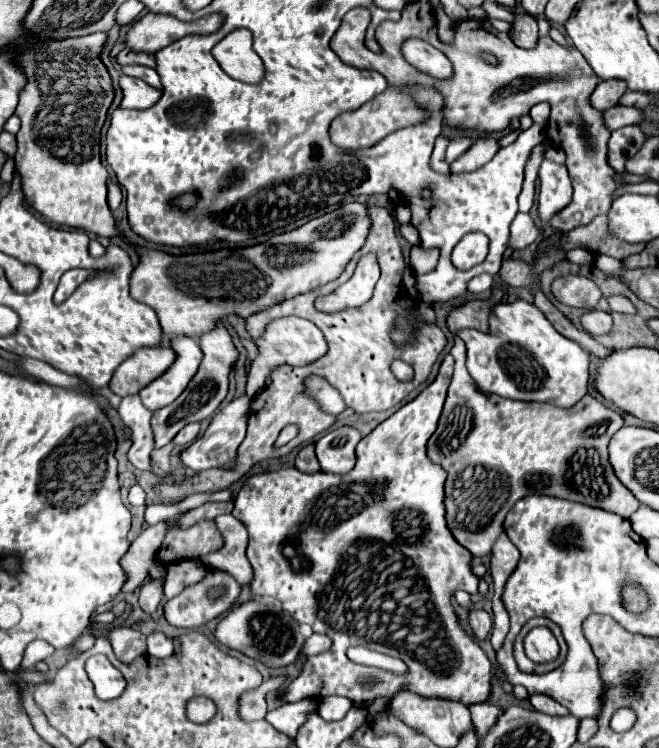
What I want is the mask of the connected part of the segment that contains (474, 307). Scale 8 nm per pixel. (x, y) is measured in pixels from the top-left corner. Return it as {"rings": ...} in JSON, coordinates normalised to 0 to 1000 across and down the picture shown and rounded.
{"rings":[[[715,401],[697,412],[687,412],[684,420],[678,422],[678,439],[684,447],[706,441],[706,439],[721,439],[727,444],[742,444],[742,409],[736,401]]]}

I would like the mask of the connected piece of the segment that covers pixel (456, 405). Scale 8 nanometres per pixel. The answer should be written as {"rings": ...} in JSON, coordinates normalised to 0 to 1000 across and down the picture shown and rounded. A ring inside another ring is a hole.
{"rings":[[[690,449],[684,476],[690,479],[690,497],[666,570],[651,586],[648,607],[681,634],[675,644],[681,709],[718,743],[745,741],[748,733],[745,770],[751,797],[760,797],[769,773],[788,751],[788,735],[763,711],[763,695],[785,668],[803,660],[833,660],[936,684],[945,693],[954,693],[973,674],[942,647],[924,620],[924,588],[945,570],[939,551],[915,543],[897,527],[885,529],[866,545],[848,545],[839,540],[788,537],[733,524],[706,495],[706,460],[697,449]],[[709,559],[715,559],[712,578]],[[894,575],[900,575],[900,615]],[[687,583],[703,583],[690,602]]]}

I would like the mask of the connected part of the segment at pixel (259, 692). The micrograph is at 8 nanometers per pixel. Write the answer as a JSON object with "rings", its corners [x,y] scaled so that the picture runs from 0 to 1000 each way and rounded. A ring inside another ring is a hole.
{"rings":[[[408,906],[393,920],[369,925],[369,930],[363,933],[363,957],[366,957],[366,963],[375,963],[375,965],[399,963],[402,955],[405,955],[405,939],[402,939],[405,925],[414,925],[426,917],[429,917],[429,906]]]}

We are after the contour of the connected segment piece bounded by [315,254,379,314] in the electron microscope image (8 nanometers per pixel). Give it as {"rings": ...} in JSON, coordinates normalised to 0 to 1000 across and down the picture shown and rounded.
{"rings":[[[554,340],[536,364],[536,369],[496,396],[484,396],[478,401],[478,412],[487,417],[517,417],[536,409],[548,409],[557,398],[563,398],[566,382],[575,374],[575,353],[566,340]]]}

